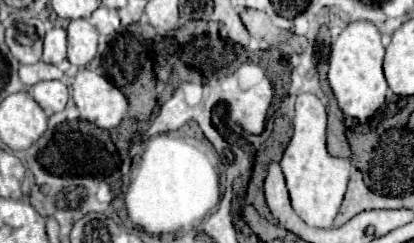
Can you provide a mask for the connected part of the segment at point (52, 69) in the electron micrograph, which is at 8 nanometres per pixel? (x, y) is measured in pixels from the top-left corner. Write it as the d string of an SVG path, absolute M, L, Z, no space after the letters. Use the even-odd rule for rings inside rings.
M38 61L34 65L20 65L20 79L26 85L36 85L40 81L50 81L50 79L62 79L62 71L56 65L48 65L44 61Z

